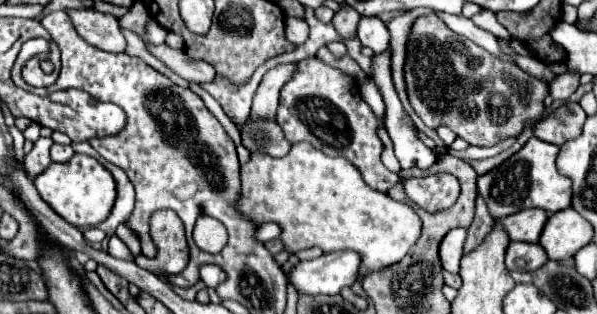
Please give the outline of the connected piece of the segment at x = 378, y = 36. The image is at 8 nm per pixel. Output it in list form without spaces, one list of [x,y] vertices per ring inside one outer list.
[[[365,16],[359,22],[357,36],[359,36],[361,44],[373,48],[375,54],[383,52],[389,46],[389,30],[387,30],[387,24],[381,18],[377,18],[377,16]]]

